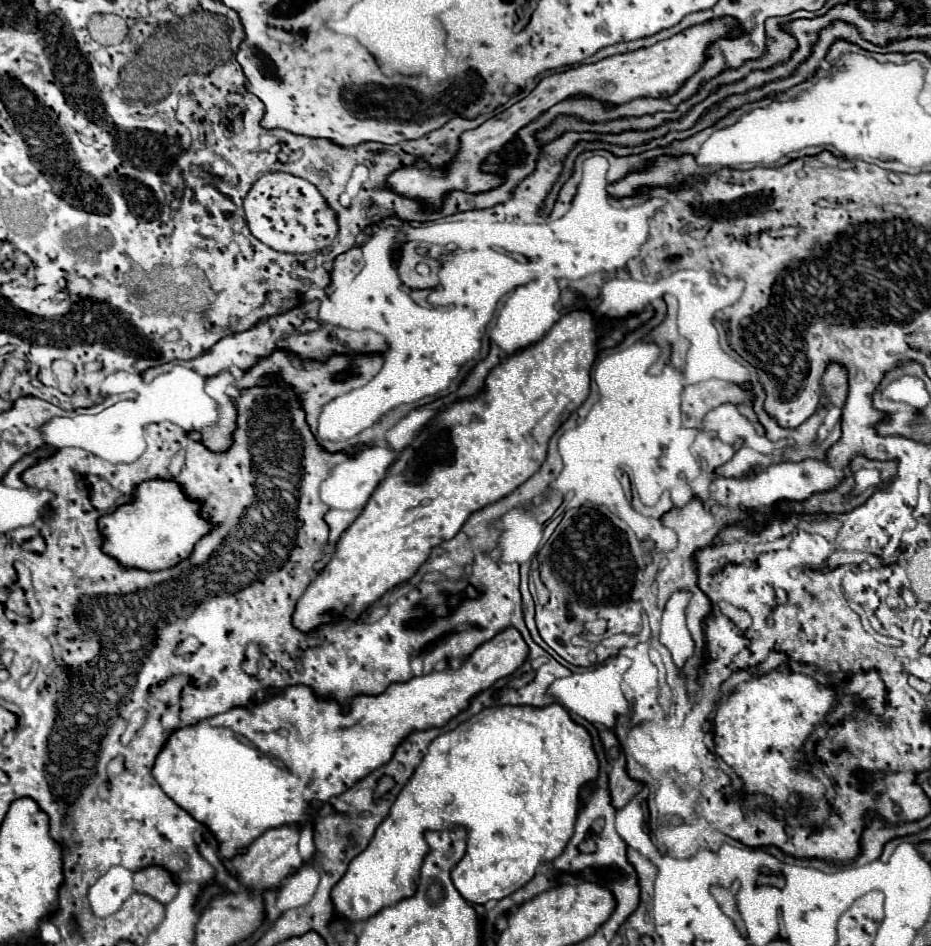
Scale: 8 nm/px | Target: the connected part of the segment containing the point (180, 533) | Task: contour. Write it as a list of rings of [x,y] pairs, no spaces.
[[[151,481],[141,483],[135,491],[133,503],[117,507],[117,511],[99,519],[99,531],[107,543],[103,551],[115,555],[125,567],[137,567],[145,571],[161,571],[191,555],[195,543],[211,531],[211,523],[199,515],[201,503],[191,503],[175,481]]]

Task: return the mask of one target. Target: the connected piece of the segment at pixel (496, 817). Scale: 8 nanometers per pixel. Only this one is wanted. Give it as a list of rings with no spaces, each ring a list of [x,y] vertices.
[[[557,703],[547,707],[489,707],[473,715],[457,729],[431,741],[427,755],[419,763],[413,777],[397,795],[389,815],[377,827],[371,843],[347,867],[347,873],[331,889],[335,915],[345,923],[363,921],[383,907],[395,905],[415,891],[419,869],[429,853],[425,831],[443,831],[465,827],[467,851],[453,867],[451,881],[461,897],[471,905],[503,899],[535,877],[541,863],[559,857],[573,835],[575,815],[579,807],[579,789],[587,781],[595,781],[599,763],[593,751],[591,735],[571,721],[569,713]]]

